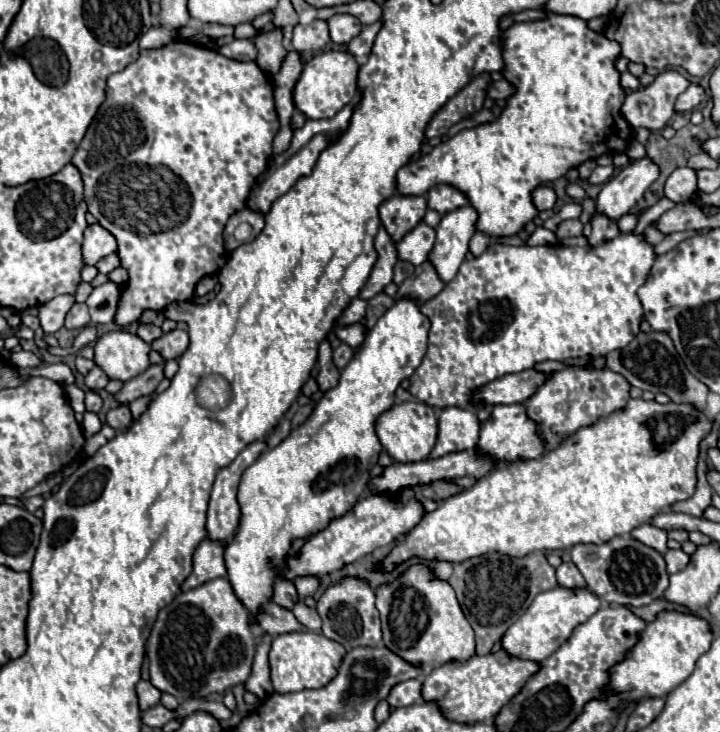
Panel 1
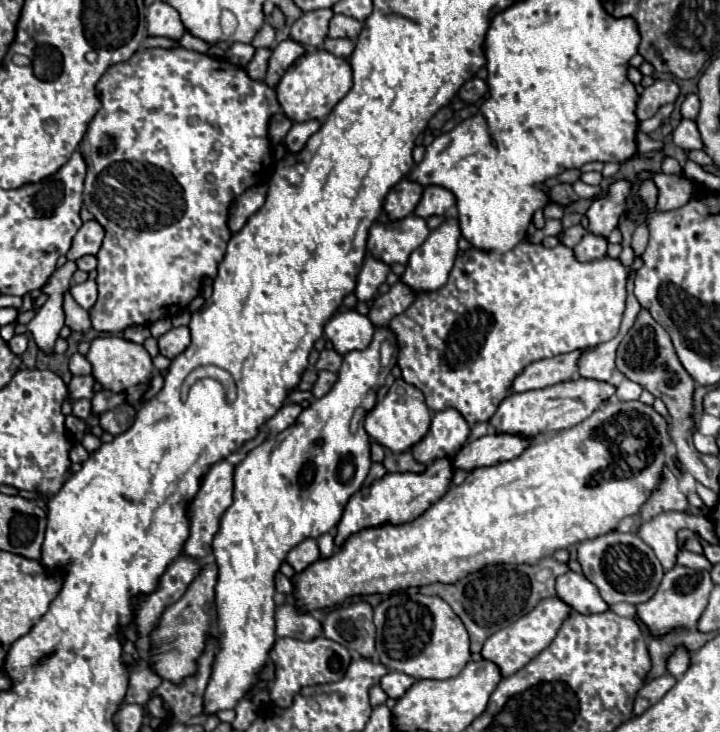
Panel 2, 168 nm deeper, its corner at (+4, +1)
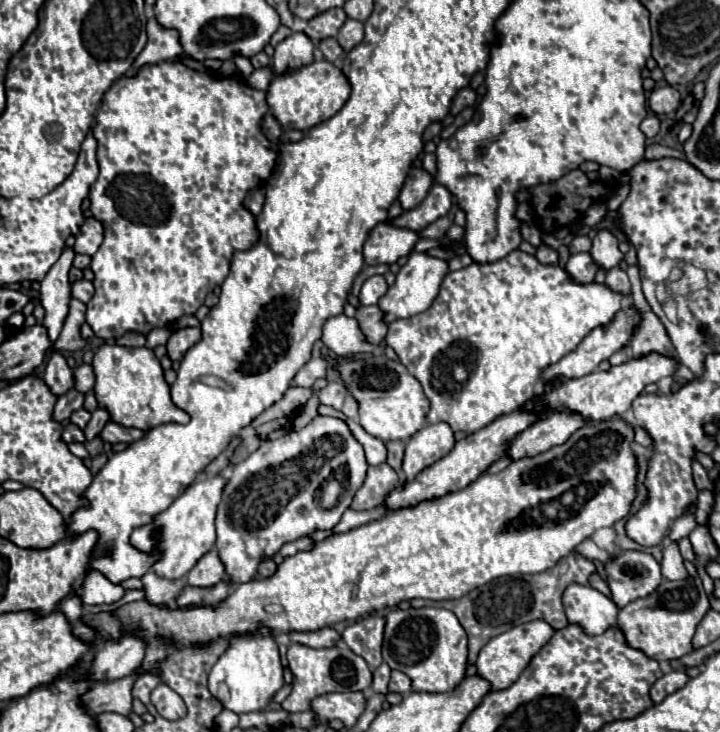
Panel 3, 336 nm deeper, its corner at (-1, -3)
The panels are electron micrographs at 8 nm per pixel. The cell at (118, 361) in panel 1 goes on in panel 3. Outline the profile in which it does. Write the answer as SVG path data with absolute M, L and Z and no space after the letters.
M103 344L93 358L95 370L95 398L99 408L109 412L109 418L115 424L125 428L139 428L149 432L151 428L167 422L187 424L189 414L177 408L169 394L169 384L163 378L163 368L149 348L125 348L117 344Z

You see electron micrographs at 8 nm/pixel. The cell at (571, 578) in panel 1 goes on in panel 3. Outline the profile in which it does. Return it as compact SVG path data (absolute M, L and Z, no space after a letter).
M573 584L563 594L565 616L569 624L577 624L585 634L597 636L617 624L617 606L599 590Z

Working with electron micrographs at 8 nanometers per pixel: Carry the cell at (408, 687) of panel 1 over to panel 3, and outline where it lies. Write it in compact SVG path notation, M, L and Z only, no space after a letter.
M399 670L391 672L391 682L389 682L389 692L399 692L399 694L409 694L411 692L411 680Z

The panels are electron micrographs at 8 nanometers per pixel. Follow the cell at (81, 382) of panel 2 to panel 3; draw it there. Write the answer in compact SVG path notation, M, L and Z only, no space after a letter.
M71 388L69 394L59 396L57 398L57 404L53 408L53 420L57 420L57 422L67 420L75 410L79 410L83 406L83 398L85 396L81 392L77 392L75 388Z

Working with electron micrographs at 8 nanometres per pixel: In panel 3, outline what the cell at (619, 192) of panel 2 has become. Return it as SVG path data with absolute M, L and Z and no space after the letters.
M609 230L597 232L597 236L593 238L593 248L589 254L591 254L593 262L603 270L611 270L611 268L619 266L623 260L621 250L617 248L617 238Z

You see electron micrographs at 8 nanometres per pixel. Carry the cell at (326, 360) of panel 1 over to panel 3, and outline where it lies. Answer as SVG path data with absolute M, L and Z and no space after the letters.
M329 382L329 384L327 384L321 392L317 392L317 394L319 394L319 402L321 402L321 404L331 406L331 408L335 408L335 410L341 410L347 390L345 390L345 386L341 386L339 382Z

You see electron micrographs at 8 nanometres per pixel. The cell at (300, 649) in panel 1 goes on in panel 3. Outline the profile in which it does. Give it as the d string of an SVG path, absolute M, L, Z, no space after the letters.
M291 644L287 652L289 668L293 672L293 690L283 702L285 712L305 712L311 708L311 700L327 692L365 692L371 686L371 670L367 662L353 654L347 646L335 648L309 648L303 644Z

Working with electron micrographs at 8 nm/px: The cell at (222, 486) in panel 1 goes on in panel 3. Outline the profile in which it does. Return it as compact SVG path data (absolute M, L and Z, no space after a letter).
M215 476L209 480L203 480L199 484L193 484L185 488L185 492L161 514L153 518L151 524L139 526L131 532L131 546L137 548L139 552L153 554L153 546L159 552L159 560L153 562L151 570L169 580L179 580L185 578L185 574L197 564L197 560L207 554L213 544L215 544L215 510L217 504L221 502L225 478Z

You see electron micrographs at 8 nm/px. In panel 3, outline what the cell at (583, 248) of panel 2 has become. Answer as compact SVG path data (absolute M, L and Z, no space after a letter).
M573 254L567 260L567 264L565 264L565 272L577 284L589 284L589 282L593 282L597 270L599 270L599 266L591 260L589 254Z

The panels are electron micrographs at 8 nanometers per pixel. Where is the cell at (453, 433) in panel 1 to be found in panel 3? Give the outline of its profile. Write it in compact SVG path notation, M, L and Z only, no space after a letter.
M445 422L439 424L427 424L417 434L413 434L405 446L403 456L403 474L405 480L411 482L421 470L449 454L449 450L455 446L453 430L445 426Z

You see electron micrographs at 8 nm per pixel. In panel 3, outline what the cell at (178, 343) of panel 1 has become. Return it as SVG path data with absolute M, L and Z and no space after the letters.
M195 326L195 328L181 328L181 330L175 330L167 342L167 354L169 358L175 362L175 360L181 360L183 354L201 340L201 328Z

